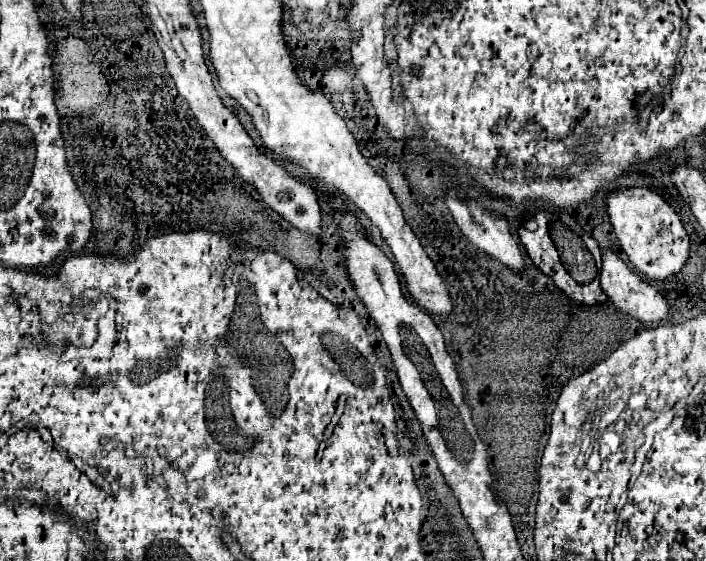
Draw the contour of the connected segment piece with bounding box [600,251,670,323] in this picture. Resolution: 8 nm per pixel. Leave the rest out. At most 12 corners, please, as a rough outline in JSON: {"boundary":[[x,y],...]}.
{"boundary":[[612,251],[600,285],[620,311],[642,323],[670,315],[668,301]]}

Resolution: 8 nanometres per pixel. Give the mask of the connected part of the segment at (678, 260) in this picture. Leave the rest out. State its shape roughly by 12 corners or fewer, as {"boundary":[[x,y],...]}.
{"boundary":[[646,187],[606,205],[640,273],[668,279],[690,257],[676,211]]}

